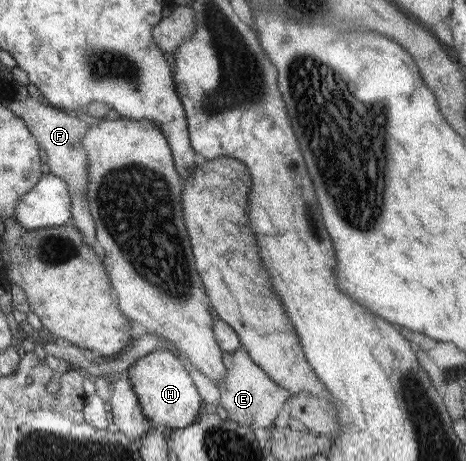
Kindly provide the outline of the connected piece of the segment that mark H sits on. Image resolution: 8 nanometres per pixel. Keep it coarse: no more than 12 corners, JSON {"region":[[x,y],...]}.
{"region":[[155,349],[128,368],[141,414],[181,429],[204,410],[188,370]]}

